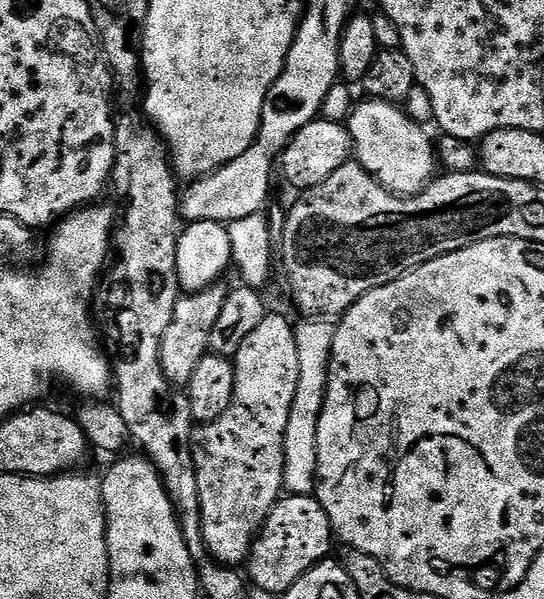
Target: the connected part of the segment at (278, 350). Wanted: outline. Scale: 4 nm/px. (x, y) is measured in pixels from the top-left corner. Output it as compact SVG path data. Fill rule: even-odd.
M266 313L261 324L248 335L247 341L243 341L243 345L237 351L237 354L232 356L233 368L235 369L235 393L231 397L231 406L227 409L227 413L223 413L223 417L219 417L210 423L194 426L193 460L199 477L199 501L203 513L203 537L210 556L219 563L241 565L248 560L249 550L253 548L253 542L257 539L258 533L261 532L261 527L267 521L267 517L274 505L277 504L278 499L282 498L285 485L283 481L283 465L285 464L283 437L287 433L287 417L291 417L291 401L295 401L295 389L299 386L299 349L295 345L296 336L297 333L292 322L289 324L281 315Z

